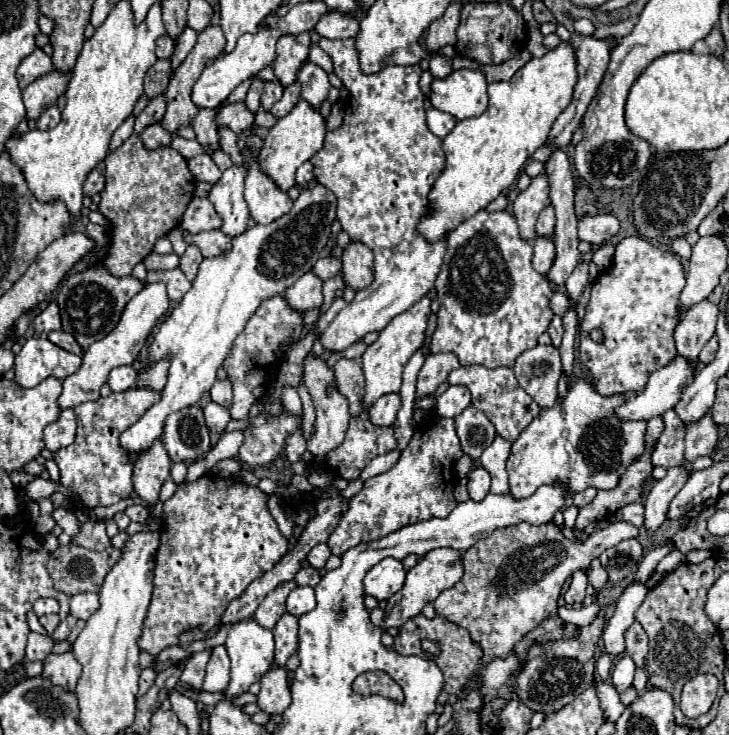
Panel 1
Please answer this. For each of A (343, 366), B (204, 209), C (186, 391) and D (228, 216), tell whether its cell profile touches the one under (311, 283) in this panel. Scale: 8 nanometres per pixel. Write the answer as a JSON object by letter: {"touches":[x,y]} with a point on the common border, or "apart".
{"A":"apart","B":"apart","C":{"touches":[295,281]},"D":"apart"}

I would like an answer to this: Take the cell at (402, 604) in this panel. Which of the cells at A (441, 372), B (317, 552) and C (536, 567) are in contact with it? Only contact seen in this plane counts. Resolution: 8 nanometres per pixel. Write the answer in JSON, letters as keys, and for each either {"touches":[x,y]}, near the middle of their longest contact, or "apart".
{"A":"apart","B":"apart","C":{"touches":[455,582]}}

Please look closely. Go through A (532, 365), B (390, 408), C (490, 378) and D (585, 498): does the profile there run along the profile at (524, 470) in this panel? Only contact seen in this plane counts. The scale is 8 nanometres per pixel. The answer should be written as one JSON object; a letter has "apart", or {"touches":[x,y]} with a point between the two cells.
{"A":{"touches":[552,405]},"B":"apart","C":{"touches":[527,426]},"D":{"touches":[585,488]}}

